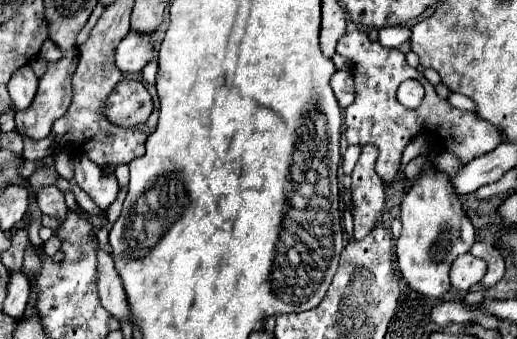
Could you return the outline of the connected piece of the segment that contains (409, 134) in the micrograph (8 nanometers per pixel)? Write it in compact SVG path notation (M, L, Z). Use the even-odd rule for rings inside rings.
M355 31L339 39L337 53L353 61L351 71L355 77L355 101L345 109L345 137L351 145L373 143L379 149L377 175L383 181L395 179L401 153L407 147L407 143L417 135L425 135L431 143L453 153L463 163L469 163L471 159L493 151L501 143L497 129L489 125L489 121L483 121L469 111L455 109L449 105L447 99L441 99L435 93L435 87L423 77L423 73L419 73L405 61L403 51L381 47L377 41L369 41L365 33ZM407 79L417 79L425 87L423 103L417 109L405 109L395 97L397 87Z

